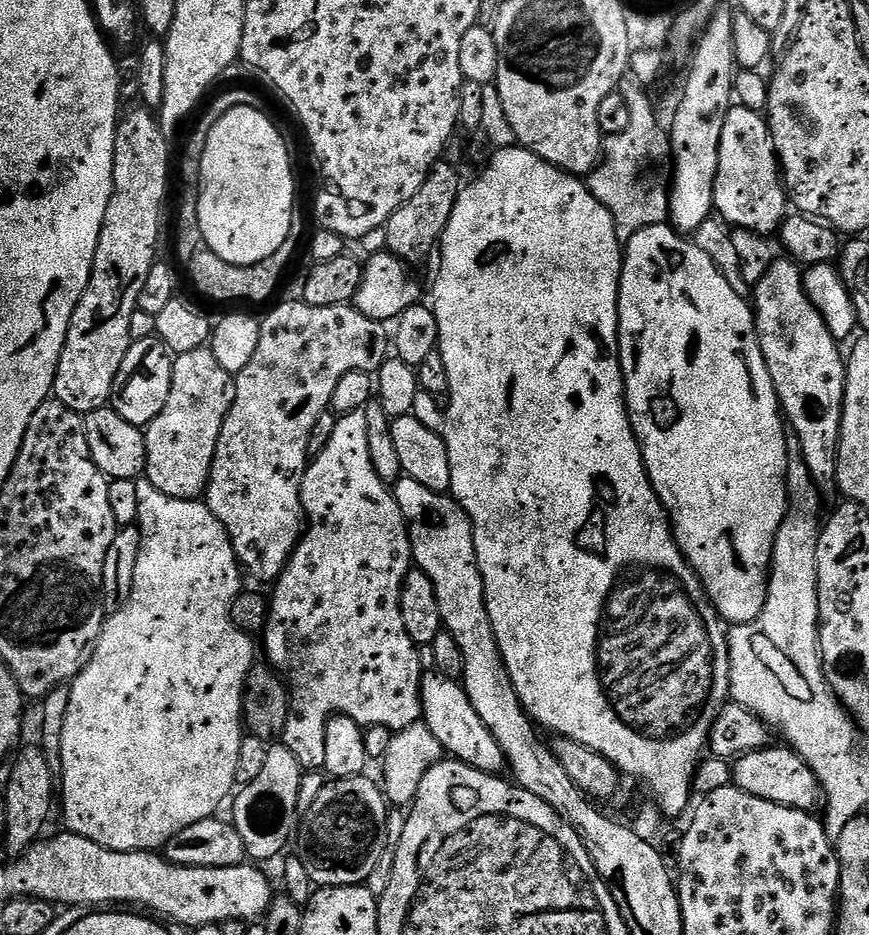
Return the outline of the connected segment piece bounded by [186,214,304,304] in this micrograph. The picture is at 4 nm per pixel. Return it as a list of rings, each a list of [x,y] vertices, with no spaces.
[[[300,214],[293,215],[290,234],[270,258],[266,258],[257,264],[250,266],[238,266],[218,258],[206,246],[198,246],[194,250],[194,258],[186,266],[186,272],[192,279],[192,284],[208,300],[249,300],[252,304],[260,304],[263,300],[268,300],[276,292],[276,287],[280,284],[280,279],[284,276],[284,271],[288,268],[288,263],[292,260],[292,255],[296,252],[296,247],[300,244],[300,235],[304,232],[304,220]]]

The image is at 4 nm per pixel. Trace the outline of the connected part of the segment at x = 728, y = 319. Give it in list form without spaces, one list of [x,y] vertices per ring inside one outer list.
[[[671,223],[655,224],[646,226],[646,230],[638,230],[634,238],[626,241],[623,254],[624,265],[620,271],[620,297],[618,298],[620,369],[624,375],[624,402],[628,405],[628,420],[632,424],[632,433],[636,436],[640,447],[646,474],[658,494],[660,504],[668,513],[672,537],[676,539],[680,552],[704,585],[704,593],[707,594],[708,601],[716,607],[721,620],[732,626],[754,622],[754,618],[762,614],[762,606],[768,597],[768,577],[772,566],[774,542],[778,538],[778,526],[782,526],[782,518],[786,518],[788,509],[786,470],[790,436],[780,411],[780,399],[776,397],[774,382],[762,358],[753,305],[745,297],[734,294],[734,290],[730,290],[730,282],[726,282],[726,278],[718,274],[718,266],[710,262],[710,254],[705,254],[687,235],[673,228]]]

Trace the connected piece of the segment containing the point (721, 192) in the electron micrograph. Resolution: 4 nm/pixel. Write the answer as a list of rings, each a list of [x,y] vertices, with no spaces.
[[[734,106],[726,114],[712,202],[719,219],[733,229],[745,228],[751,232],[772,234],[783,224],[790,201],[782,179],[780,161],[776,159],[776,147],[768,130],[768,121],[761,113]]]

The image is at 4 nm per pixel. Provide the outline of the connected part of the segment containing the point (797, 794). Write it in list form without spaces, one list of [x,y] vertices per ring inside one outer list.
[[[769,746],[747,752],[732,764],[732,784],[746,794],[754,794],[754,798],[766,798],[766,802],[774,802],[778,806],[786,806],[794,810],[812,812],[821,803],[822,793],[816,775],[806,766],[806,762],[787,746]]]

